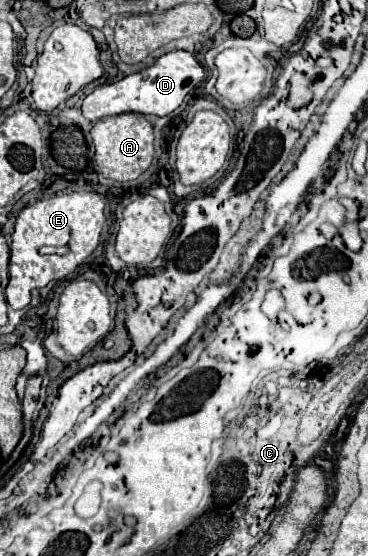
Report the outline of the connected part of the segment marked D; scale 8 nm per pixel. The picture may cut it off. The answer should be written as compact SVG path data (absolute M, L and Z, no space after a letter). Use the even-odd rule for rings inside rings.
M172 50L160 56L152 66L134 72L130 76L124 76L120 82L102 84L94 88L82 102L82 114L96 122L104 116L122 114L122 112L138 112L138 114L154 114L154 116L166 116L172 110L176 110L186 94L200 84L204 78L204 68L198 64L198 60L186 52L186 50Z

